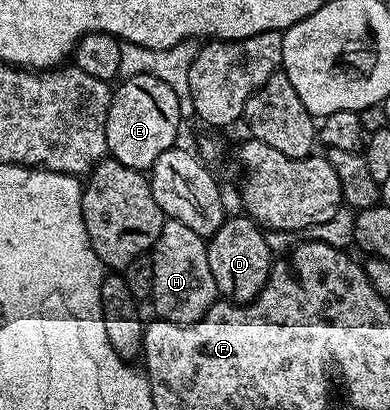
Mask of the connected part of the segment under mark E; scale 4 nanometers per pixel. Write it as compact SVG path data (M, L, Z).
M129 75L123 82L113 90L106 117L108 155L122 161L122 165L147 172L166 149L177 146L176 134L182 122L178 97L174 97L174 89L166 81L153 75Z

